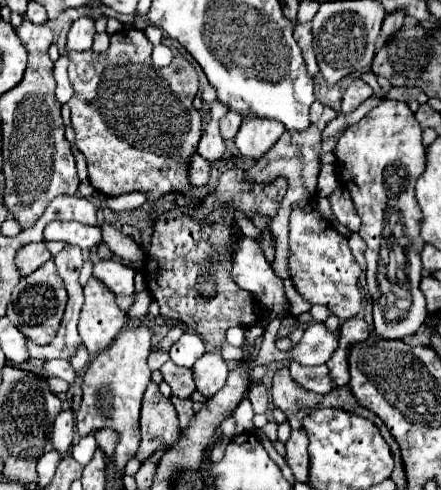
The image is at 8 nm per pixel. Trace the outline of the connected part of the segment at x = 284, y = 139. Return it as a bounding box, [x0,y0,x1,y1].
[245,107,337,221]

